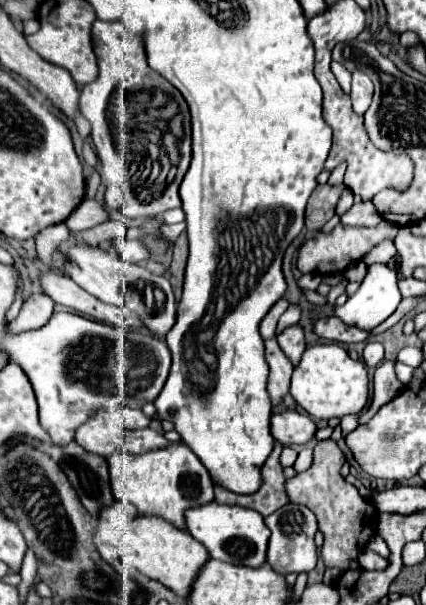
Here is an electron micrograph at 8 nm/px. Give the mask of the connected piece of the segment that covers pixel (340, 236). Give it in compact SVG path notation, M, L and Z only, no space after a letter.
M383 221L379 227L351 227L351 225L335 225L333 231L329 233L317 233L315 237L307 239L297 255L297 269L301 273L319 273L319 275L329 275L329 273L343 273L351 263L359 261L371 247L375 247L379 241L393 237L395 235L395 225Z

